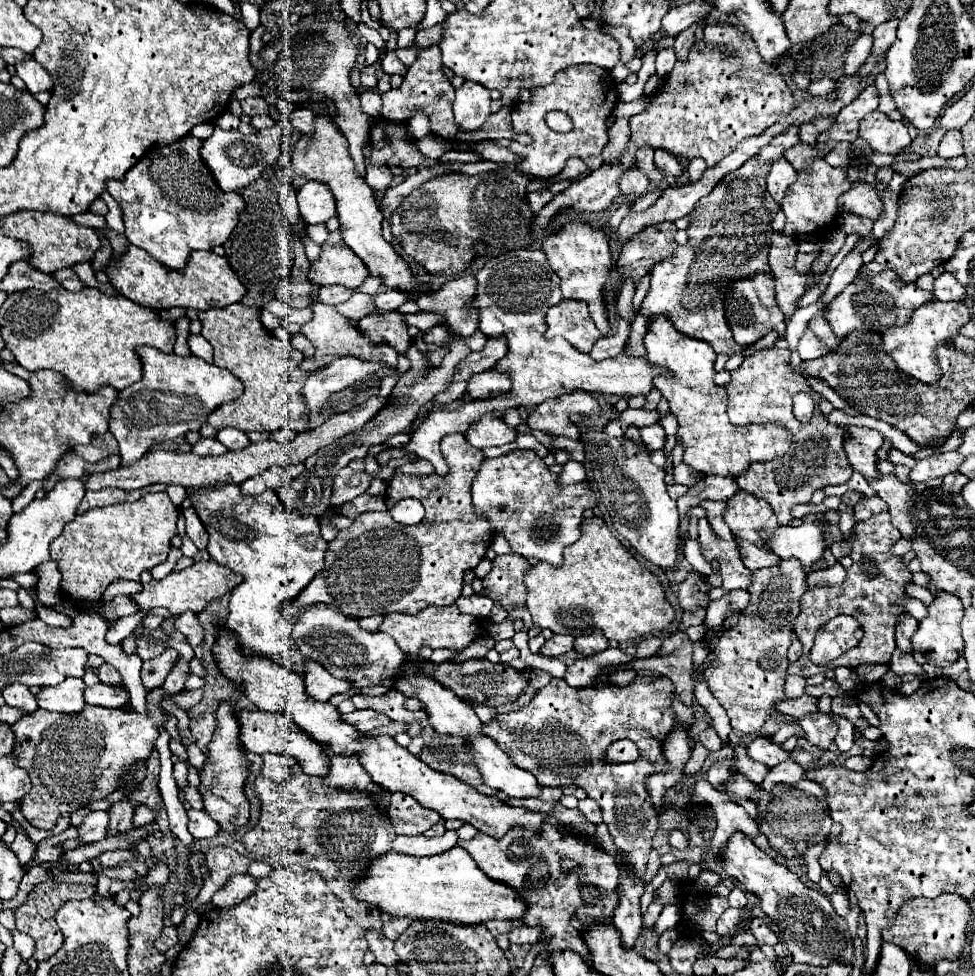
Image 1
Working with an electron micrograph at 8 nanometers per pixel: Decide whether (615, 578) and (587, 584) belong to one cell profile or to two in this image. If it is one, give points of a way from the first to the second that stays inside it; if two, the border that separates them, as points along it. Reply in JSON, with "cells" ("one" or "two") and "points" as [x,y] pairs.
{"cells":"one","points":[[578,574]]}

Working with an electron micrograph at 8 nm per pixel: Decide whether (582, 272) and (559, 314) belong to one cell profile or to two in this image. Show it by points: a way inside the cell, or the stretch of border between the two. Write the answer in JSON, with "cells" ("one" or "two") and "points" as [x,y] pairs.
{"cells":"two","points":[[563,298],[576,298],[577,300],[582,300],[583,302],[586,302],[591,318],[594,320],[596,327],[600,330],[602,337]]}

